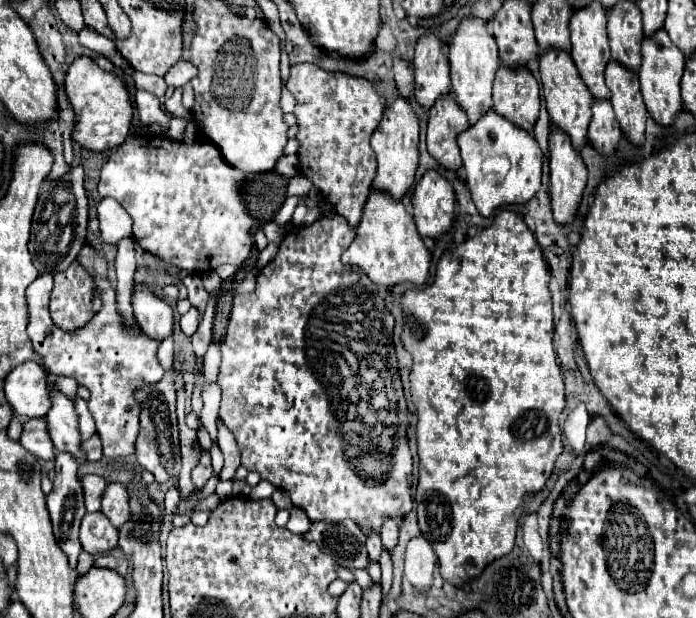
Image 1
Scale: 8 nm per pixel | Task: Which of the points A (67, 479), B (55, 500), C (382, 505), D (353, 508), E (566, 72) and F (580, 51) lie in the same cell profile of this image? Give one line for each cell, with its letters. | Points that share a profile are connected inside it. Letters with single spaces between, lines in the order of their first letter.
A B
C D
E
F

